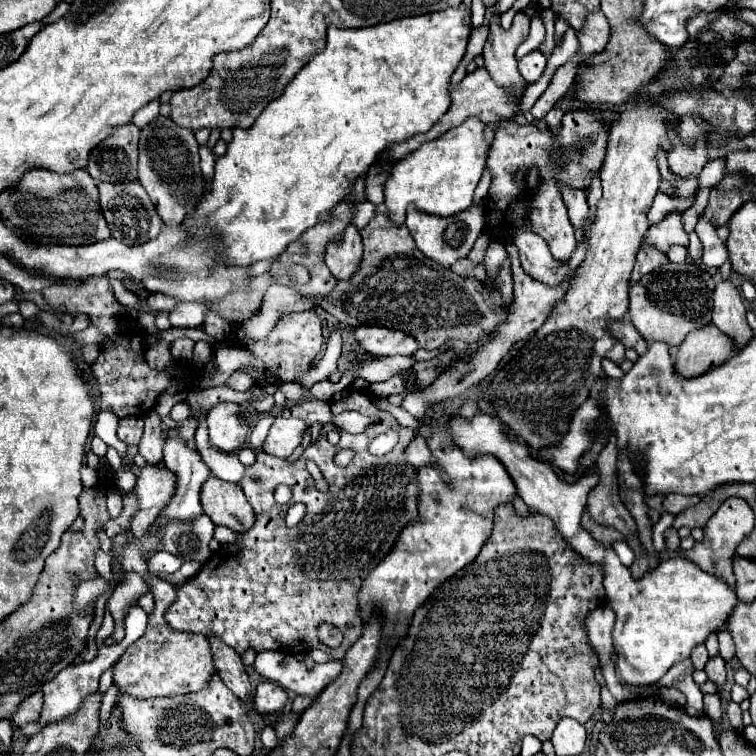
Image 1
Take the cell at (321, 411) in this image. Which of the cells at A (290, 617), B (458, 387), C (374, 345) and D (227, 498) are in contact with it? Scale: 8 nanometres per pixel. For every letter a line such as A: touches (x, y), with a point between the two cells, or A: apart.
A: touches (330, 408)
B: apart
C: apart
D: apart

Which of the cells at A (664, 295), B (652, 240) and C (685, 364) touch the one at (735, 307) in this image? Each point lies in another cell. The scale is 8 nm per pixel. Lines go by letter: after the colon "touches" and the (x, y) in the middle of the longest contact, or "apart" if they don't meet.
A: touches (711, 301)
B: apart
C: touches (726, 334)

